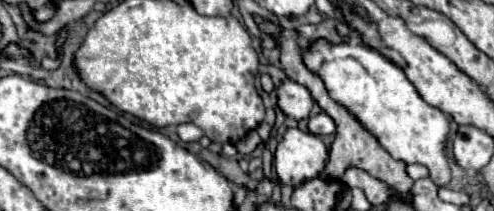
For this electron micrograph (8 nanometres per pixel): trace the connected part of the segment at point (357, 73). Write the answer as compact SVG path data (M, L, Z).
M315 39L303 51L303 63L323 79L331 99L353 113L353 117L357 117L357 121L377 137L393 159L427 165L435 185L445 187L449 183L451 171L445 157L449 119L437 107L421 99L401 67L393 65L369 47L353 43L335 45L327 39Z

